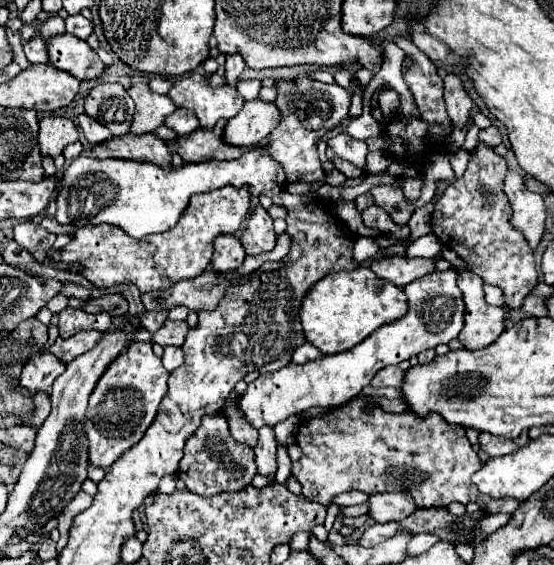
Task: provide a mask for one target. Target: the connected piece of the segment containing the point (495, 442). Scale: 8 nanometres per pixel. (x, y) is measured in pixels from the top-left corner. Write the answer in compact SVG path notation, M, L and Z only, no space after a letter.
M486 432L480 434L480 446L484 452L488 452L492 458L494 456L506 456L506 454L512 454L516 450L520 450L522 446L528 444L528 432L522 432L516 440L508 440L508 438L502 438L502 436L490 436Z

